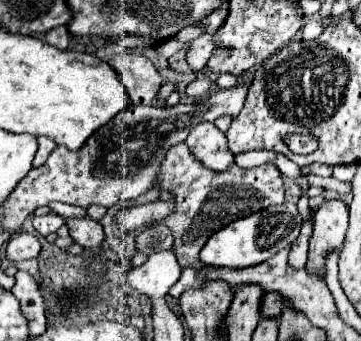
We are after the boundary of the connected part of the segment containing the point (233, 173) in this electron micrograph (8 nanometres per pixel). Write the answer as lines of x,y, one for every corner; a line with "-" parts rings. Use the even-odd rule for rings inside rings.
177,144
167,152
161,164
159,184
177,200
177,232
173,232
173,252
177,256
177,262
181,266
193,268
203,266
199,262
199,252
213,232
225,228
225,224
231,224
233,220
245,218
253,212
281,204
285,200
281,172
273,164
263,164
249,170
233,166
225,172
213,172
189,152
187,144

